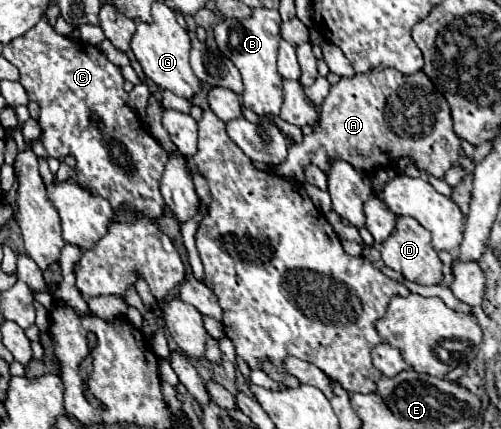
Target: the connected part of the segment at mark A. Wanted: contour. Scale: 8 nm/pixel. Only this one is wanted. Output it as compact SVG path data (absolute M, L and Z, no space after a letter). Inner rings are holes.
M384 69L340 79L332 85L328 97L320 105L316 129L300 143L292 143L286 161L274 169L280 177L300 183L306 161L318 165L322 171L330 171L330 161L342 159L356 167L356 171L370 175L380 163L380 153L384 153L390 163L406 157L420 173L442 179L462 155L460 143L460 137L452 129L450 107L444 95L422 71L400 75L396 69Z

